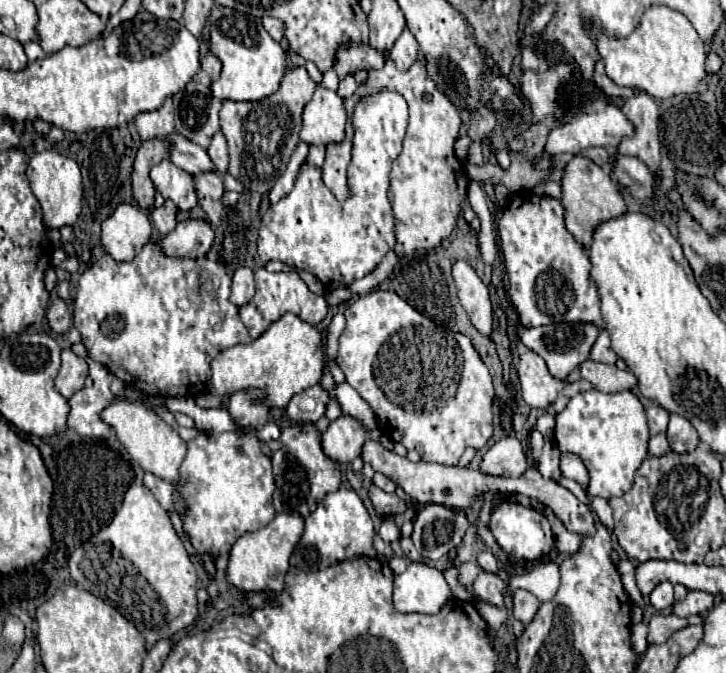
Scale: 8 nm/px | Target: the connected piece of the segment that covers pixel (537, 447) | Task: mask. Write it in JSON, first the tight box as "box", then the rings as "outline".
{"box":[530,430,544,462],"outline":[[[534,430],[530,436],[530,450],[532,450],[534,462],[538,462],[538,458],[542,456],[542,446],[544,446],[544,436],[538,430]]]}

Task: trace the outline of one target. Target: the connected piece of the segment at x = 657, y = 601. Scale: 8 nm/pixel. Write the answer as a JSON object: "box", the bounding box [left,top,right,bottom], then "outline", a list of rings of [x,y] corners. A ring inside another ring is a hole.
{"box":[650,582,674,610],"outline":[[[660,582],[650,594],[650,604],[656,610],[666,610],[666,608],[672,606],[672,602],[674,602],[674,586],[672,586],[672,582]]]}

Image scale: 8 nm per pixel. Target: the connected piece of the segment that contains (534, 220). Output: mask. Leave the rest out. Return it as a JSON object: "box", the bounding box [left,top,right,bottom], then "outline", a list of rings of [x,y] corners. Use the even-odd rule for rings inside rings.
{"box":[498,192,602,328],"outline":[[[534,192],[514,196],[498,222],[498,234],[510,280],[510,304],[524,328],[552,322],[592,322],[602,328],[598,288],[590,280],[590,260],[566,230],[560,200]]]}

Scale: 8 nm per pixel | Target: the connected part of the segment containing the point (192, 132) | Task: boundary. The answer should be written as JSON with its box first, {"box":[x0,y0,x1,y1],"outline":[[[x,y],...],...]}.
{"box":[174,80,222,148],"outline":[[[192,80],[174,96],[174,108],[176,132],[202,148],[208,148],[212,136],[220,130],[218,112],[222,108],[222,100],[212,96],[210,86]]]}

